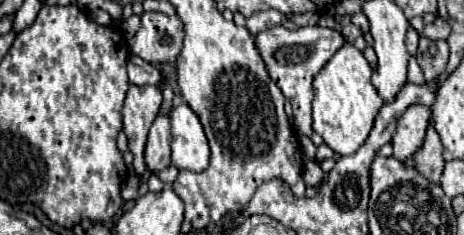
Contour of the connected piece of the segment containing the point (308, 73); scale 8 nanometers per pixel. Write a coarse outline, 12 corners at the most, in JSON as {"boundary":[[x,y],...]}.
{"boundary":[[323,26],[255,36],[269,76],[311,136],[313,78],[345,44]]}

